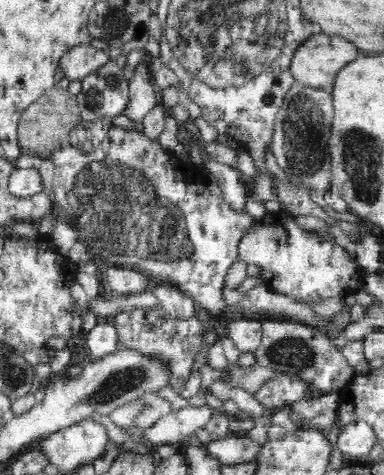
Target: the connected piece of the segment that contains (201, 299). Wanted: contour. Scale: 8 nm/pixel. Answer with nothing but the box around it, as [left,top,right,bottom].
[48,125,256,319]

